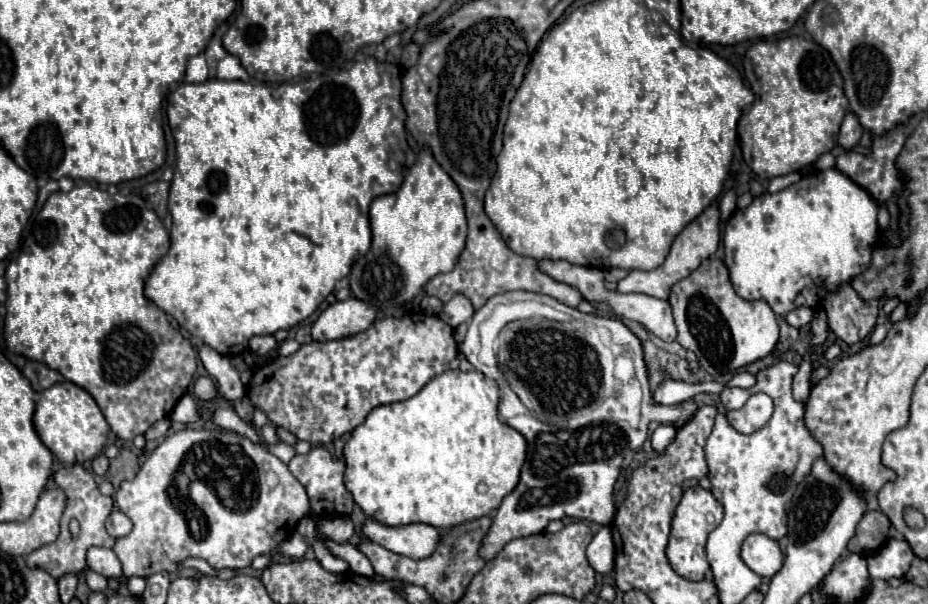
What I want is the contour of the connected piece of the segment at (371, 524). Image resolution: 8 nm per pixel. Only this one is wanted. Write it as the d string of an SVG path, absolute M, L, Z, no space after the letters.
M366 518L362 524L362 532L384 546L386 550L402 556L410 556L414 560L430 556L434 552L434 544L438 544L438 530L428 524L406 524L406 526L386 526L378 520Z

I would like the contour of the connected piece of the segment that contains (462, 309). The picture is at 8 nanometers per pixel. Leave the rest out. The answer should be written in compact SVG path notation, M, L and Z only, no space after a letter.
M456 294L450 302L444 304L444 310L440 312L440 318L446 324L450 324L452 328L456 328L462 322L470 322L472 314L474 314L472 302L464 294Z

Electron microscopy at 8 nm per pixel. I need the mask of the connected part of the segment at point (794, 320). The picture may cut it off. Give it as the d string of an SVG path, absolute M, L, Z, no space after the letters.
M800 306L800 308L794 308L792 312L788 312L786 322L792 324L792 326L798 326L798 328L800 328L800 326L810 324L812 314L814 314L814 308L810 308L810 306Z

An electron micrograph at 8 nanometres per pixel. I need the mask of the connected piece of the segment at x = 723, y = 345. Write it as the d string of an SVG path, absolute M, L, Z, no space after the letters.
M718 258L704 260L686 280L680 280L678 284L674 284L668 304L672 306L674 322L678 328L678 342L686 350L692 350L696 354L700 366L716 380L724 378L726 374L732 374L740 366L746 366L750 362L756 362L756 360L768 356L778 342L778 322L776 322L776 314L770 308L770 304L766 300L740 298L730 282L730 272L726 268L726 264Z

